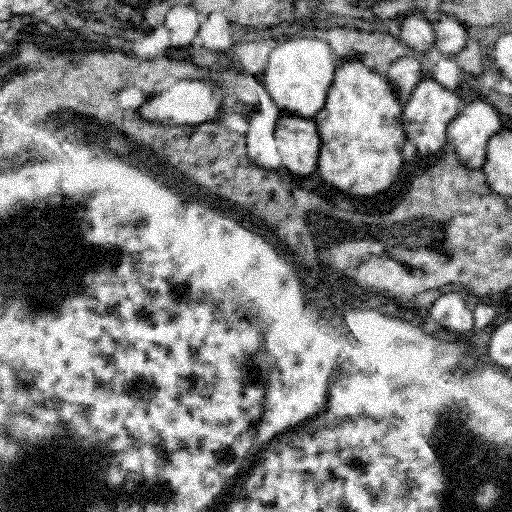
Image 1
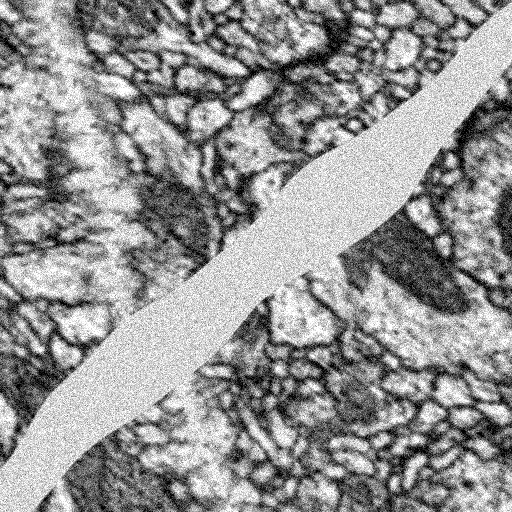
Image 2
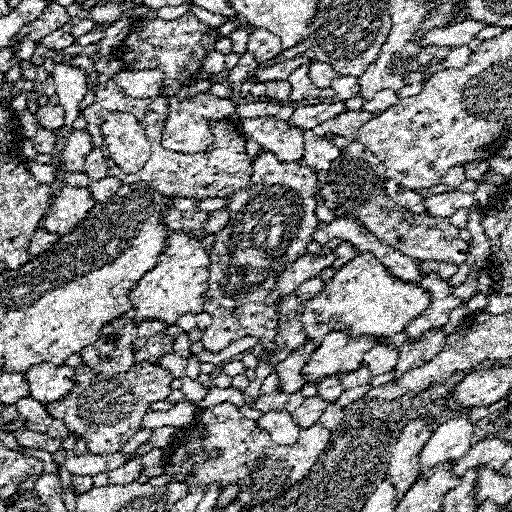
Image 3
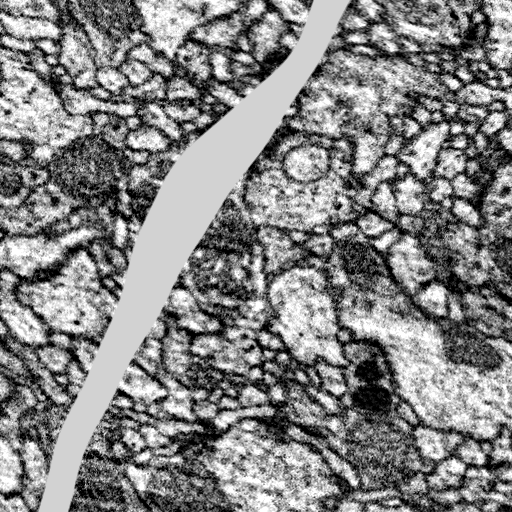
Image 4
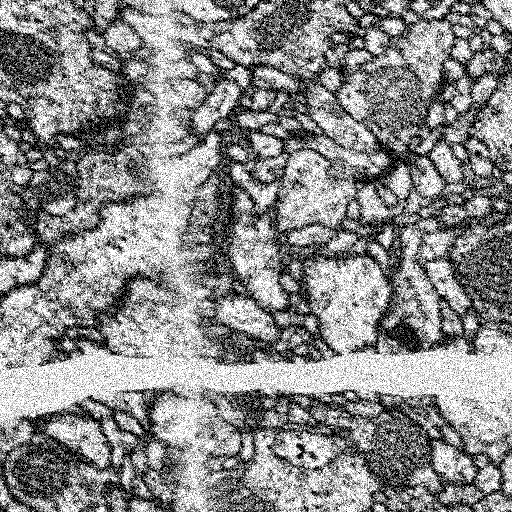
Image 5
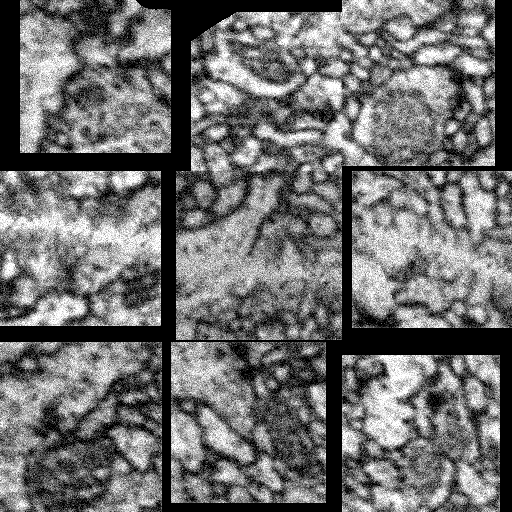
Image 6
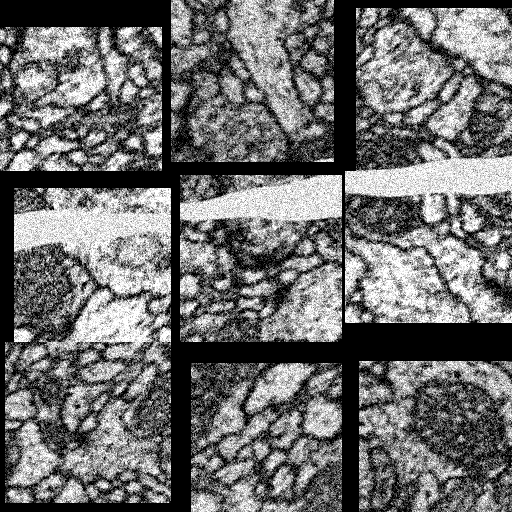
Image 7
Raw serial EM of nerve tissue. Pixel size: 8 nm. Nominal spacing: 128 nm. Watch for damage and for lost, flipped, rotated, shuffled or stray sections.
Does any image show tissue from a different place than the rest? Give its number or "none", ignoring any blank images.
1

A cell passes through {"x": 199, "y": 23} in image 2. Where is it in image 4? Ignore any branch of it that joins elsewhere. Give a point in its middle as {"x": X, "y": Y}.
{"x": 194, "y": 58}

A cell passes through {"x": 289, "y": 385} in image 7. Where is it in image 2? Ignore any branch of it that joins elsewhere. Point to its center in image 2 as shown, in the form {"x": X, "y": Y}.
{"x": 88, "y": 323}

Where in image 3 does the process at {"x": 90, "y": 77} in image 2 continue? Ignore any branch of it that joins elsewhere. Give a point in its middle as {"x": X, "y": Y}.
{"x": 304, "y": 118}

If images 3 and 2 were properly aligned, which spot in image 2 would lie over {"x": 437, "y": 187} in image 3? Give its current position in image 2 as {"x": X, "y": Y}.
{"x": 26, "y": 174}

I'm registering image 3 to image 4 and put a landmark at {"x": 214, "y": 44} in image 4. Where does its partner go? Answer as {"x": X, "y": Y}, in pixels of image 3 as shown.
{"x": 242, "y": 43}

